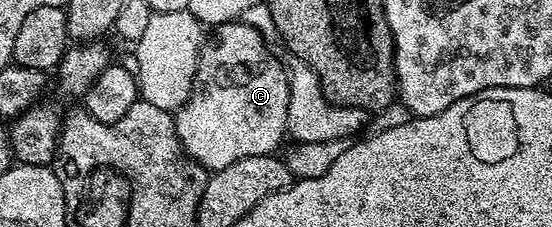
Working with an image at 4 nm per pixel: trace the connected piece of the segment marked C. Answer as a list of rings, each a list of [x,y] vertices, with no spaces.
[[[243,21],[221,23],[200,48],[196,80],[184,106],[175,112],[178,134],[184,135],[204,174],[200,197],[214,188],[217,173],[242,157],[271,155],[286,139],[290,100],[289,72],[268,48],[269,40]]]

